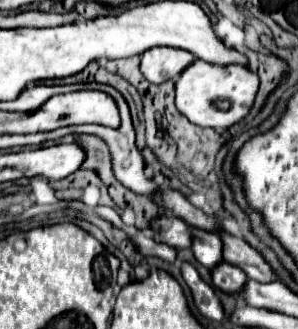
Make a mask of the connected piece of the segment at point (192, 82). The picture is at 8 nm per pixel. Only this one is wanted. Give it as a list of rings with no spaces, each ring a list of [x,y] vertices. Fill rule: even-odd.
[[[196,59],[176,81],[176,107],[194,125],[224,131],[250,113],[258,89],[258,75],[244,67],[214,67],[212,63],[202,63],[202,59]]]

